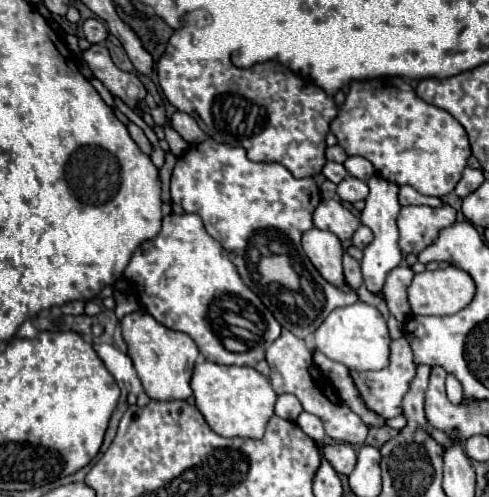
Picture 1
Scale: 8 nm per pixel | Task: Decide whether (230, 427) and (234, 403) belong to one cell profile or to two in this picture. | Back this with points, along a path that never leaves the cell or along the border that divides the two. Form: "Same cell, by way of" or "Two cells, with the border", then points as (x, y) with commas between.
Same cell, by way of (229, 426)

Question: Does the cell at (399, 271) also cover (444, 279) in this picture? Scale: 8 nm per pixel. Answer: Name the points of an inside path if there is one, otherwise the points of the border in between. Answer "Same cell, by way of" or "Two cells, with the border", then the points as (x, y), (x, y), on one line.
Two cells, with the border (413, 315), (407, 299), (407, 289), (408, 286), (410, 286), (410, 284), (412, 283), (413, 277), (415, 275)

